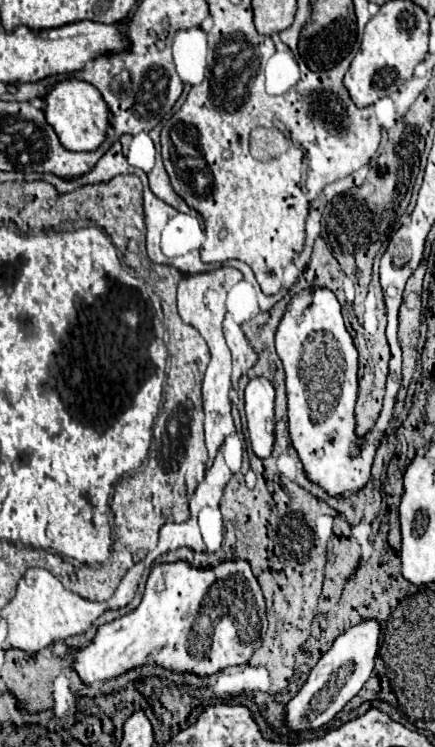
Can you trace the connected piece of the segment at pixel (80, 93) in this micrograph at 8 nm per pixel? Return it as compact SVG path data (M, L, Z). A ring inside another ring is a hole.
M80 79L58 81L56 85L48 87L44 103L46 121L52 125L60 143L68 151L92 151L104 141L108 127L108 105L104 103L100 91L94 85Z

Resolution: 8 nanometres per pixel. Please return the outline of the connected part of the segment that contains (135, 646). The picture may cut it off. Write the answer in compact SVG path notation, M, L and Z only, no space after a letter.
M186 559L174 563L160 563L152 569L146 581L140 605L128 615L122 615L112 623L102 625L94 641L86 649L74 653L74 667L86 685L94 681L112 679L144 663L158 663L162 667L176 669L180 673L194 671L196 675L212 675L220 669L246 663L252 657L252 653L262 645L266 627L268 627L266 601L248 561L244 559L220 561L218 565L204 569L192 567L192 563Z

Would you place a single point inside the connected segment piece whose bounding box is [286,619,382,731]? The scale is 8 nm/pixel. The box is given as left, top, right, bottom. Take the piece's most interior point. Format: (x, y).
(347, 665)

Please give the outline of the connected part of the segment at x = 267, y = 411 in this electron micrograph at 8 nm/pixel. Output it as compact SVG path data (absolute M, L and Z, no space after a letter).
M254 377L246 385L244 391L244 405L246 405L246 419L252 449L258 457L268 457L274 449L274 387L266 377Z

